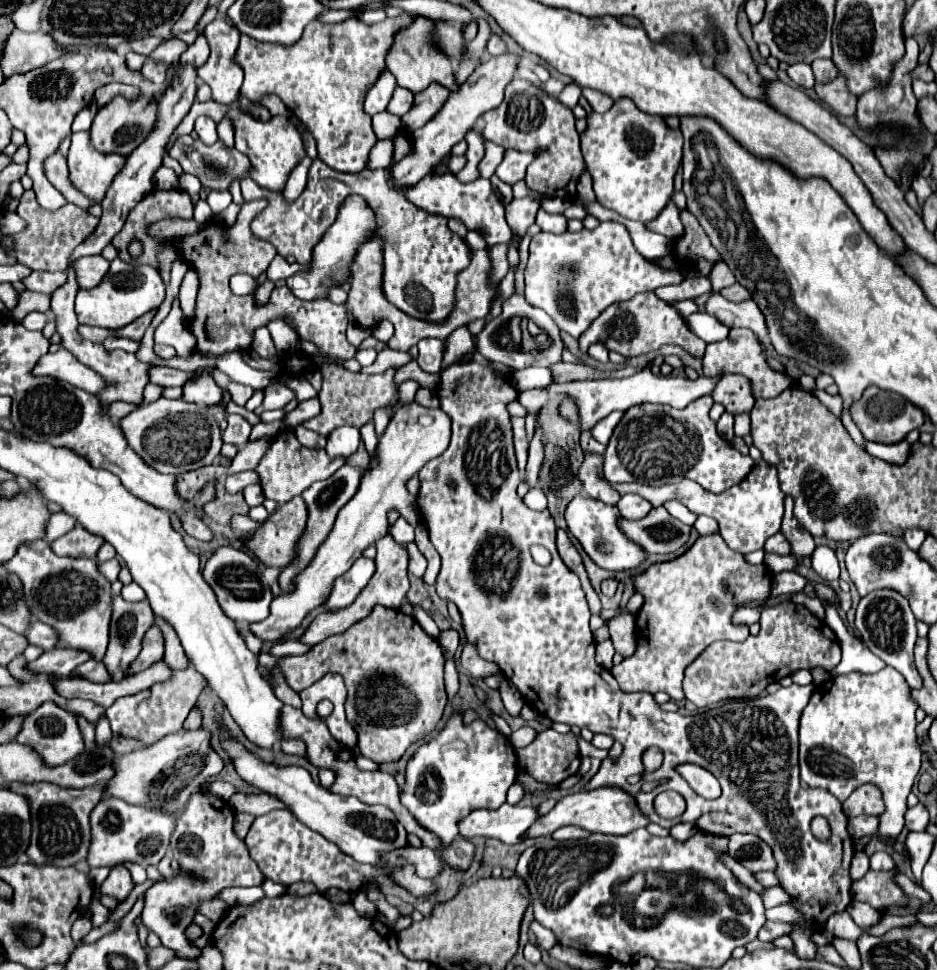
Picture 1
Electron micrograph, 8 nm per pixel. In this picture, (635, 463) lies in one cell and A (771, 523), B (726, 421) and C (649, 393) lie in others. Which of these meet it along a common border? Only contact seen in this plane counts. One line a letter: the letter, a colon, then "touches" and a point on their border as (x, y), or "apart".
A: touches (681, 480)
B: touches (720, 435)
C: touches (667, 404)

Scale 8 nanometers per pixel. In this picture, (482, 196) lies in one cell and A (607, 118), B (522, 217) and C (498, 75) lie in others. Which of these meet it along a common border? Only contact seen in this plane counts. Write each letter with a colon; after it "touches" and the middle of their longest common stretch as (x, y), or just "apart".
A: apart
B: touches (507, 224)
C: touches (418, 181)

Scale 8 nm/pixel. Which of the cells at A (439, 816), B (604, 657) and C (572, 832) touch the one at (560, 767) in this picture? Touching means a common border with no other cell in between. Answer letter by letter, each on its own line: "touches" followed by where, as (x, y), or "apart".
A: touches (516, 757)
B: apart
C: apart

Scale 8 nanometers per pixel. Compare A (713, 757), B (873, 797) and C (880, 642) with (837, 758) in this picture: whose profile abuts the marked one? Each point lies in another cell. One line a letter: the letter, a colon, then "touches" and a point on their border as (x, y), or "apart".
A: touches (798, 734)
B: touches (862, 785)
C: touches (900, 673)

